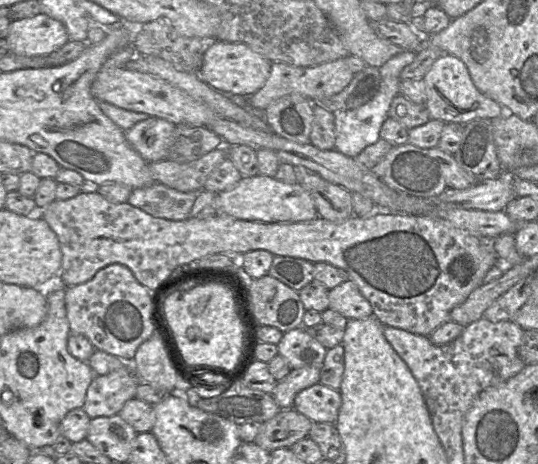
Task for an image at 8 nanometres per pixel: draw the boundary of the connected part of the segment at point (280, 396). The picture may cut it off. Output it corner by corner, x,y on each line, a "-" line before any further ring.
311,366
295,368
277,383
271,395
281,410
293,408
297,393
319,383
320,369

